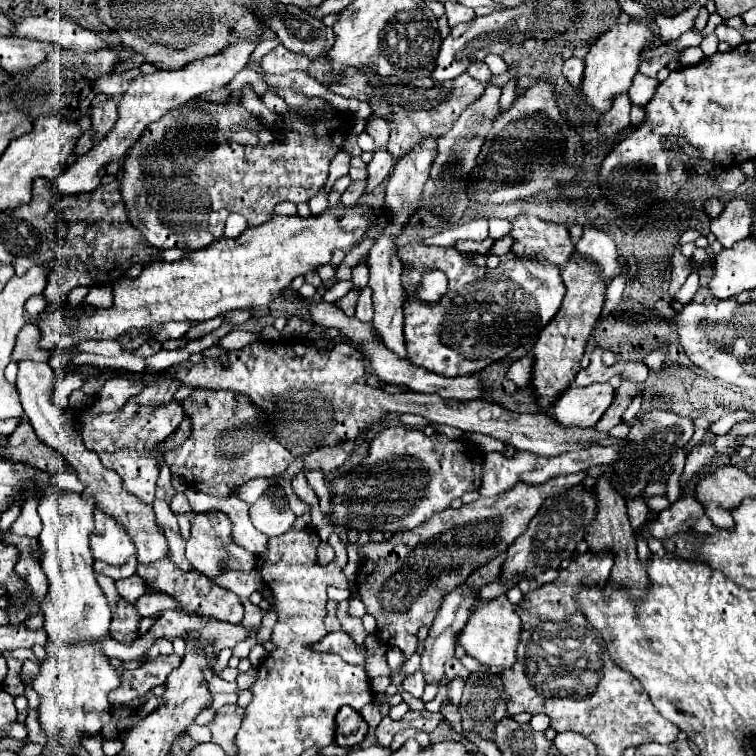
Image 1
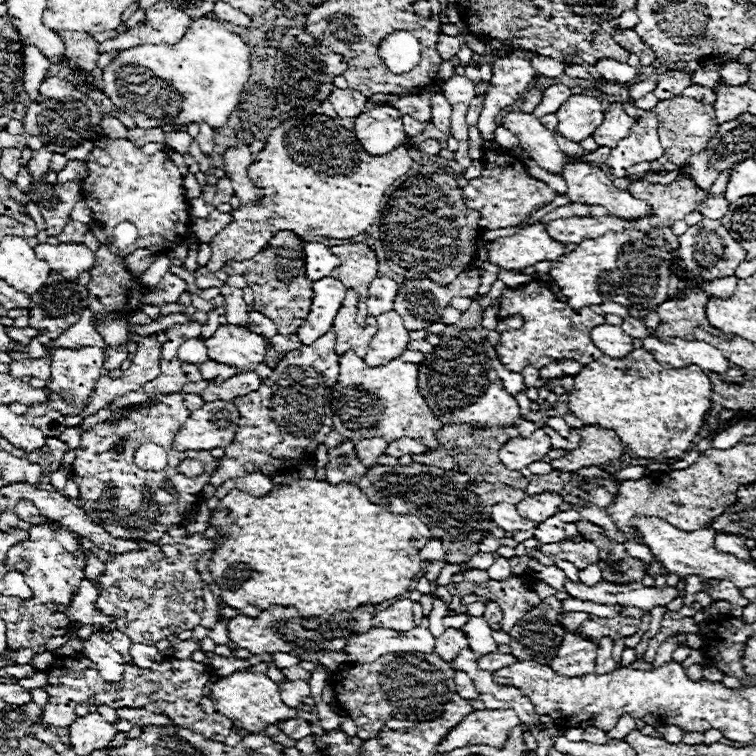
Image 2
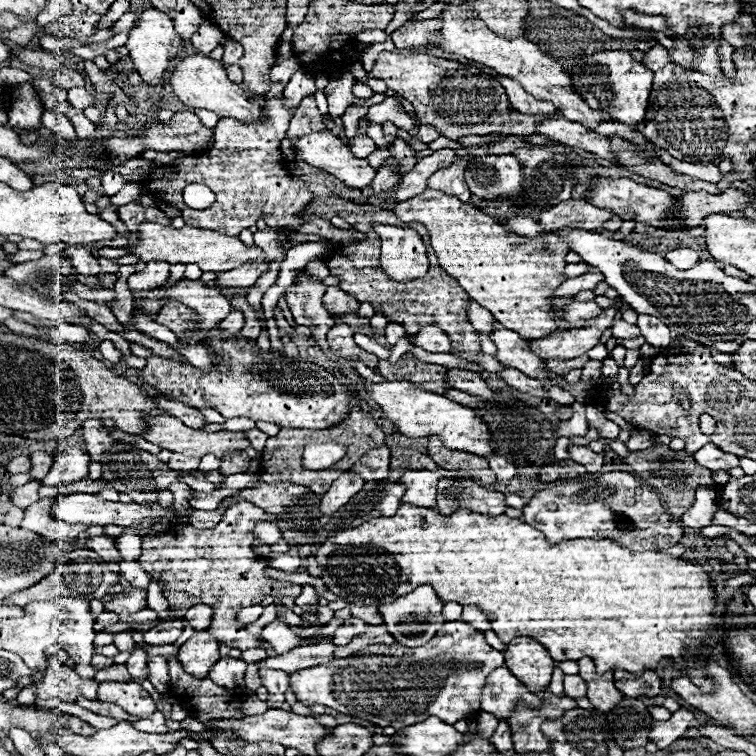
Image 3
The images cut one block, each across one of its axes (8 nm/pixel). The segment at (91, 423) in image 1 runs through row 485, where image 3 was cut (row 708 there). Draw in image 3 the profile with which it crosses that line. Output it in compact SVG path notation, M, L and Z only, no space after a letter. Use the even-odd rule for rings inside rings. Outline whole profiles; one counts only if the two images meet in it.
M100 682L98 700L112 700L132 716L148 718L156 712L150 694L136 682Z

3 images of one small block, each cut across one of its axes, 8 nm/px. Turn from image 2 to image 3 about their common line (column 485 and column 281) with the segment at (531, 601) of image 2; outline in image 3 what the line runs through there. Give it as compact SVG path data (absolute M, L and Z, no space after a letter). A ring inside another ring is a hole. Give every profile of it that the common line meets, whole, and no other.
M242 500L242 502L232 504L226 510L224 518L210 530L200 532L198 528L194 528L190 524L184 528L172 528L172 532L168 530L168 548L164 548L164 540L160 540L160 534L158 536L142 536L142 556L138 558L138 564L142 566L142 570L146 574L150 574L162 586L162 594L166 596L168 604L172 604L170 614L182 616L190 606L196 606L196 604L210 606L212 608L210 632L220 640L220 644L230 646L230 648L240 648L240 650L260 648L260 638L250 634L244 628L244 624L236 624L236 614L242 608L260 604L264 596L298 598L302 592L302 586L298 586L298 584L278 582L278 580L268 578L264 574L266 566L262 564L262 560L258 560L258 558L244 560L244 556L232 556L230 536L236 532L242 532L244 536L240 536L240 538L248 538L252 528L262 520L274 522L276 516L264 514L258 506ZM174 530L184 530L184 532L174 532ZM226 532L228 532L228 536L226 536ZM206 546L210 546L210 548L206 548ZM188 574L196 576L196 580L184 582L182 576L188 576ZM184 586L186 586L186 590L184 590ZM188 586L190 586L190 590L188 590ZM184 592L186 592L186 598L184 598Z

